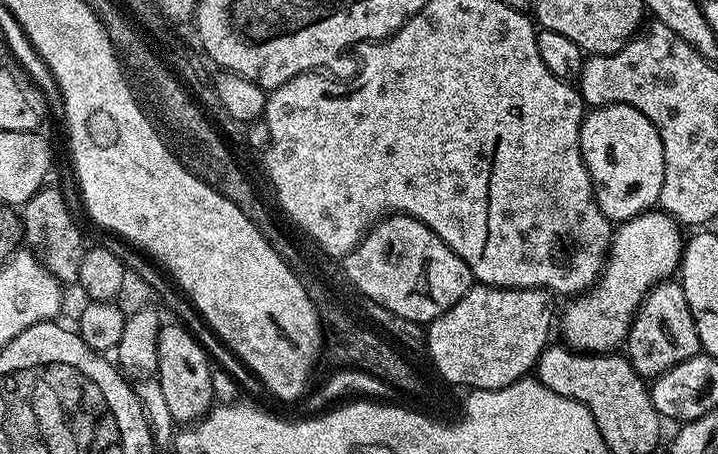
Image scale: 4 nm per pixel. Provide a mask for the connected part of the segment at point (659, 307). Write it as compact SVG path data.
M672 278L653 286L641 302L628 331L626 355L634 370L645 378L655 378L678 366L678 362L686 362L686 358L694 358L701 352L694 314L690 314L682 286Z

